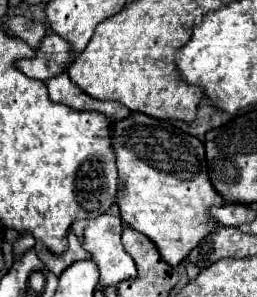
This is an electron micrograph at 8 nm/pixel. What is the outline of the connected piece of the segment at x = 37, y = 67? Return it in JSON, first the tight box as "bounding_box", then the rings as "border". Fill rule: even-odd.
{"bounding_box":[16,34,74,82],"border":[[[50,34],[42,40],[42,48],[36,50],[36,58],[20,60],[16,66],[34,80],[46,82],[52,76],[62,74],[74,60],[72,48],[58,34]]]}

